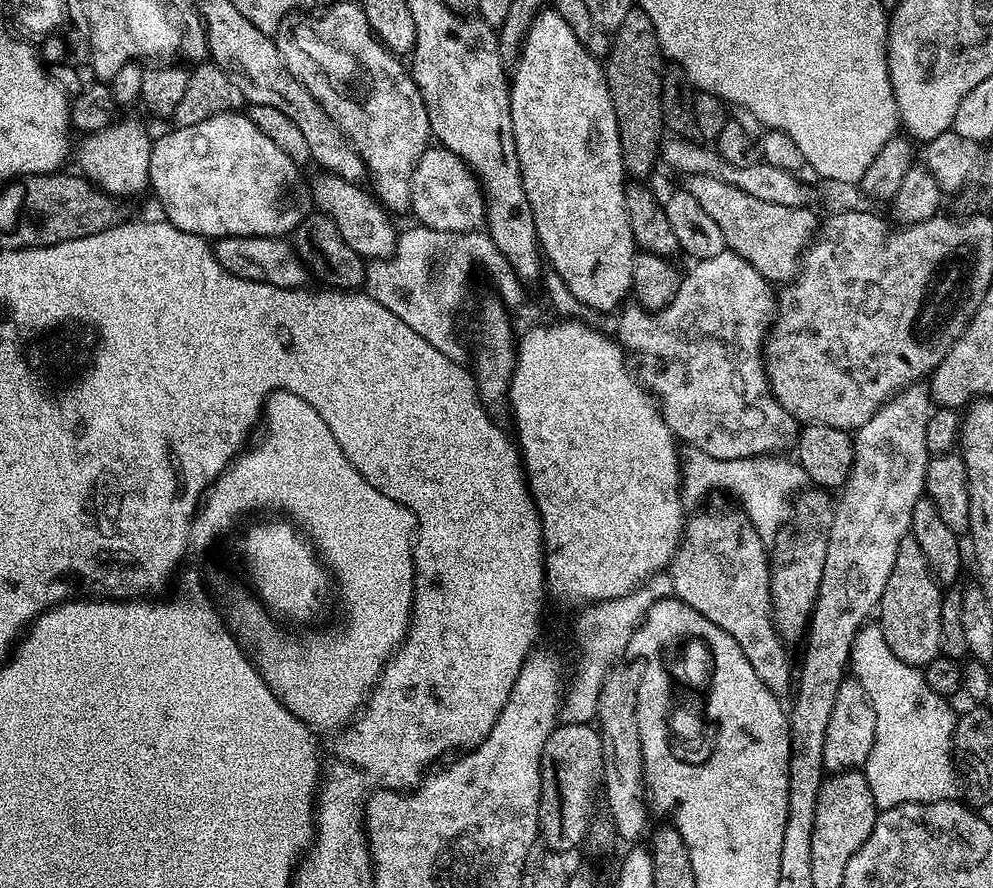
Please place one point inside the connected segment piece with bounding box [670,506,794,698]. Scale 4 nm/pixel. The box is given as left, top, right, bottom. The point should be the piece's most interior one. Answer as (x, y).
(721, 568)

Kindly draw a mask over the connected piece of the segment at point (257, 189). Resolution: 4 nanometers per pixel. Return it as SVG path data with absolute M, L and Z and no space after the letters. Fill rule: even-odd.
M225 110L220 112L214 118L206 118L206 122L198 122L198 126L186 126L185 128L173 127L172 132L168 132L165 136L160 136L152 140L152 153L150 154L149 178L150 192L160 199L160 208L168 223L178 226L178 230L186 230L195 236L205 238L219 238L222 236L279 236L287 237L296 231L296 227L303 222L306 213L310 208L310 192L306 187L306 180L300 177L301 169L290 158L286 158L286 154L282 154L282 150L278 150L278 146L274 146L274 142L270 142L270 138L266 138L266 134L262 134L262 130L258 130L258 126L254 126L252 119L243 111L232 112L233 110Z

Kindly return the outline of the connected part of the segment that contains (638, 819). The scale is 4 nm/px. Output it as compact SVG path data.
M617 663L609 670L602 682L602 694L598 694L598 710L594 721L600 733L604 759L602 794L606 796L610 812L608 814L621 841L638 839L647 830L648 816L650 817L649 809L642 799L645 795L644 755L642 738L638 734L638 690L646 684L644 664L623 663Z

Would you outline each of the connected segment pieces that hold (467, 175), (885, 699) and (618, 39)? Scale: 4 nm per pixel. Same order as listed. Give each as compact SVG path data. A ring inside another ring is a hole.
M429 146L416 159L410 198L411 215L416 215L415 219L421 225L434 230L468 232L479 229L485 223L484 192L480 189L480 181L464 163L464 159L448 148Z
M876 622L865 623L856 633L850 672L864 687L876 715L874 746L862 771L877 809L953 799L958 792L958 773L952 758L952 735L958 716L952 713L951 703L926 686L917 665L902 662L886 646Z
M634 6L622 26L611 33L612 44L603 61L604 77L610 90L610 98L616 107L616 121L620 127L620 153L624 159L624 171L632 178L648 178L662 152L662 137L665 135L662 114L662 73L666 57L660 50L654 22Z

